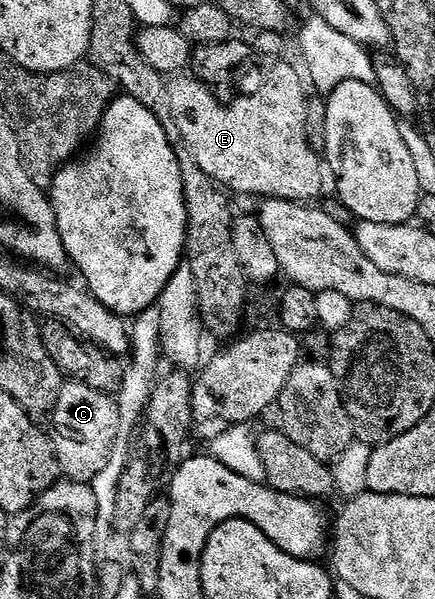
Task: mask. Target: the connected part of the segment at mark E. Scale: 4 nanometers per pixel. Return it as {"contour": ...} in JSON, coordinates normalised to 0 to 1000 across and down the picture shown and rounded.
{"contour":[[[634,110],[616,139],[591,157],[572,164],[545,162],[531,174],[517,174],[497,164],[446,127],[405,127],[386,137],[386,172],[418,220],[423,245],[446,260],[455,280],[474,287],[517,319],[543,324],[591,324],[591,332],[646,331],[660,337],[701,341],[726,334],[745,311],[749,284],[729,252],[713,247],[703,234],[703,180],[710,159],[699,157],[701,132],[671,110]]]}

